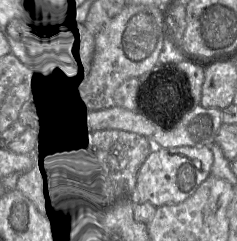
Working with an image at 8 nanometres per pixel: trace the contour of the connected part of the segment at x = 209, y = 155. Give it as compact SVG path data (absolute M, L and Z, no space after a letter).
M151 143L151 152L136 175L133 203L149 202L155 207L175 205L190 197L211 175L213 153L209 146L163 148Z

